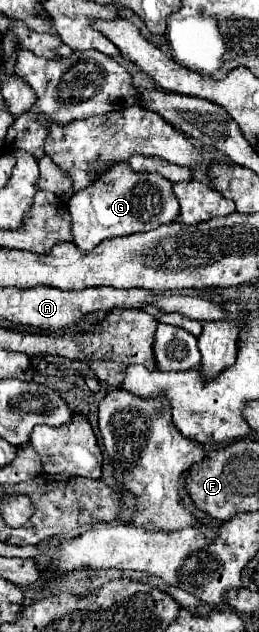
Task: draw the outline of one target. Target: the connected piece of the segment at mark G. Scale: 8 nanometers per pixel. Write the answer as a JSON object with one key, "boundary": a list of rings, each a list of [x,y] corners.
{"boundary":[[[117,162],[115,166],[111,166],[103,176],[99,176],[93,184],[89,184],[87,188],[75,192],[69,202],[67,208],[71,212],[73,218],[73,242],[77,244],[77,248],[81,252],[91,252],[99,242],[107,240],[107,238],[117,238],[117,236],[129,236],[129,234],[137,234],[137,232],[149,232],[153,228],[159,228],[163,224],[173,224],[177,222],[179,216],[179,202],[171,190],[171,182],[165,180],[159,174],[135,174],[131,170],[127,170],[125,162]]]}

